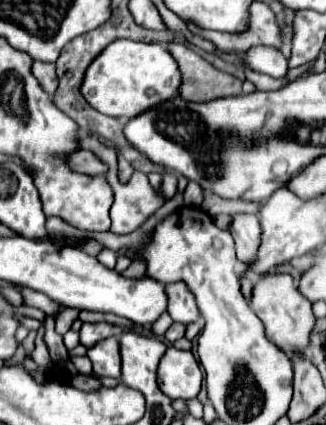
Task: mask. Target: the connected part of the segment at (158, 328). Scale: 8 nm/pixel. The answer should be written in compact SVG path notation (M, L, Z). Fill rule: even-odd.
M165 312L151 326L151 332L156 336L163 336L166 330L172 325L172 323L172 318L167 312Z

